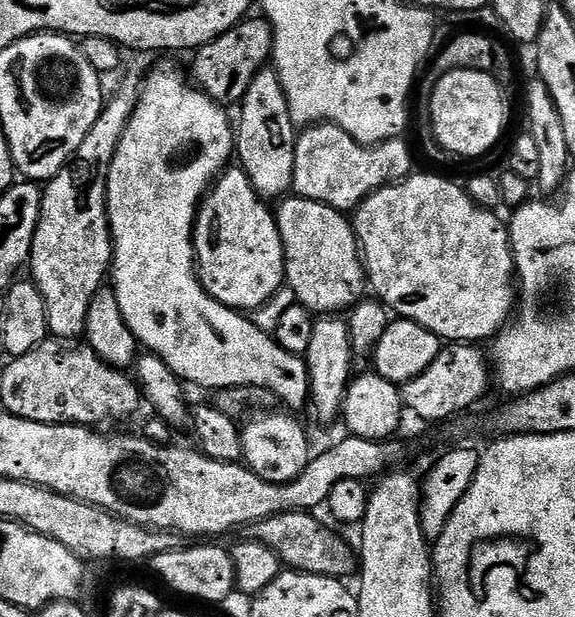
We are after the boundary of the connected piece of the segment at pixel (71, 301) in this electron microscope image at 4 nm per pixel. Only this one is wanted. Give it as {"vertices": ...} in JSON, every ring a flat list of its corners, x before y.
{"vertices":[[127,79,103,104,101,117,97,117,97,125,89,129,85,141,81,141,81,149,74,159,62,167,42,188,41,217,33,237,31,258,29,260,30,278,37,285,41,297,45,297,47,310,47,330,56,340,80,338,86,329,86,314,90,303,104,286,111,269,111,226,107,223,107,174,113,161,113,153,117,153,117,145,121,141,121,133,125,133,125,125,139,104,140,80]]}

